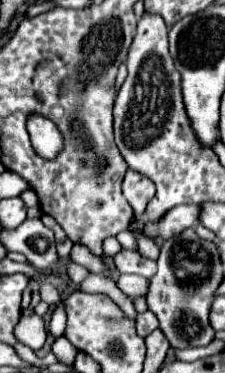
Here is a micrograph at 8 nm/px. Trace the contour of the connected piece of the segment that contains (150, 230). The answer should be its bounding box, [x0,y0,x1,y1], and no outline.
[145,206,201,240]

